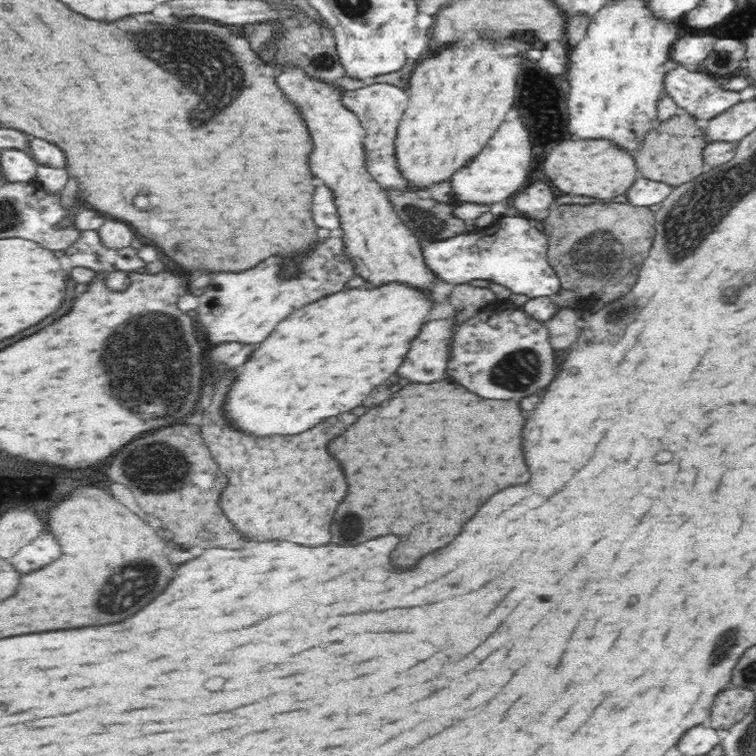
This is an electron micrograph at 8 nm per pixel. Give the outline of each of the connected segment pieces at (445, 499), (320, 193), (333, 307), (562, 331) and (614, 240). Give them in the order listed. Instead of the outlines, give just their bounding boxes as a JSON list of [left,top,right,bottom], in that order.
[[328,378,528,568],[310,185,340,231],[226,282,436,434],[545,306,580,350],[542,202,656,303]]

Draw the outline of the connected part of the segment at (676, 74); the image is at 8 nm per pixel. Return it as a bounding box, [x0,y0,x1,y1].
[664,66,741,124]

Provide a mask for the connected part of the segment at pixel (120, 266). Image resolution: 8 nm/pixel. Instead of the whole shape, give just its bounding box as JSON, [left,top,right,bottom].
[66,231,146,274]

